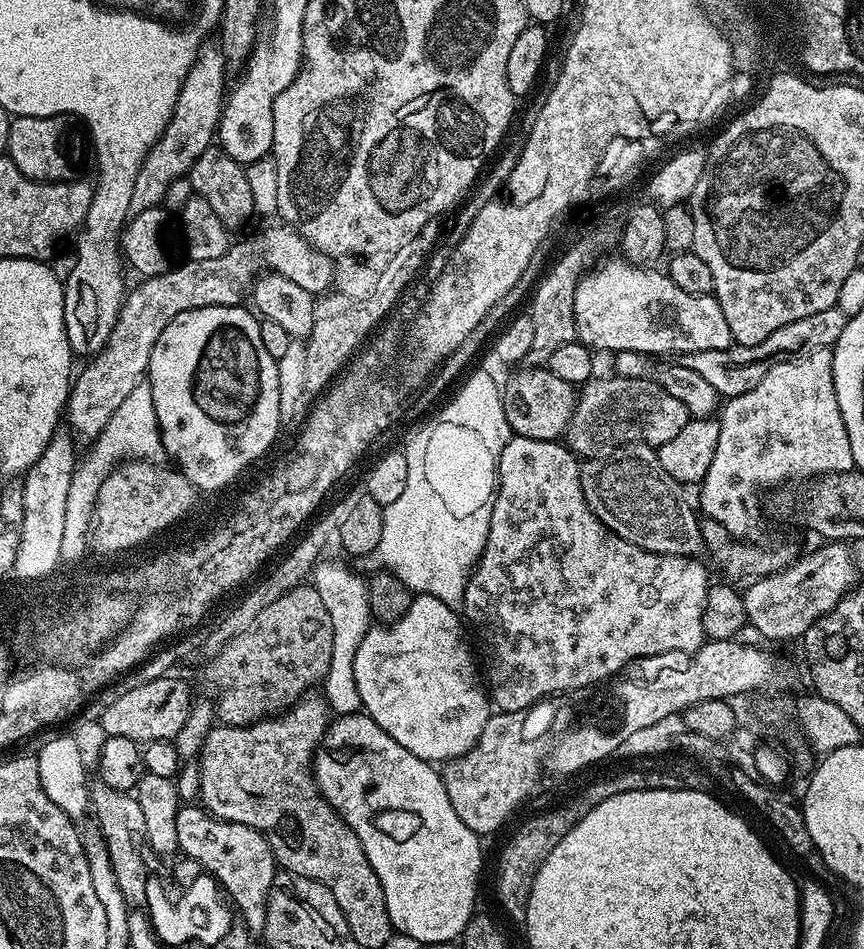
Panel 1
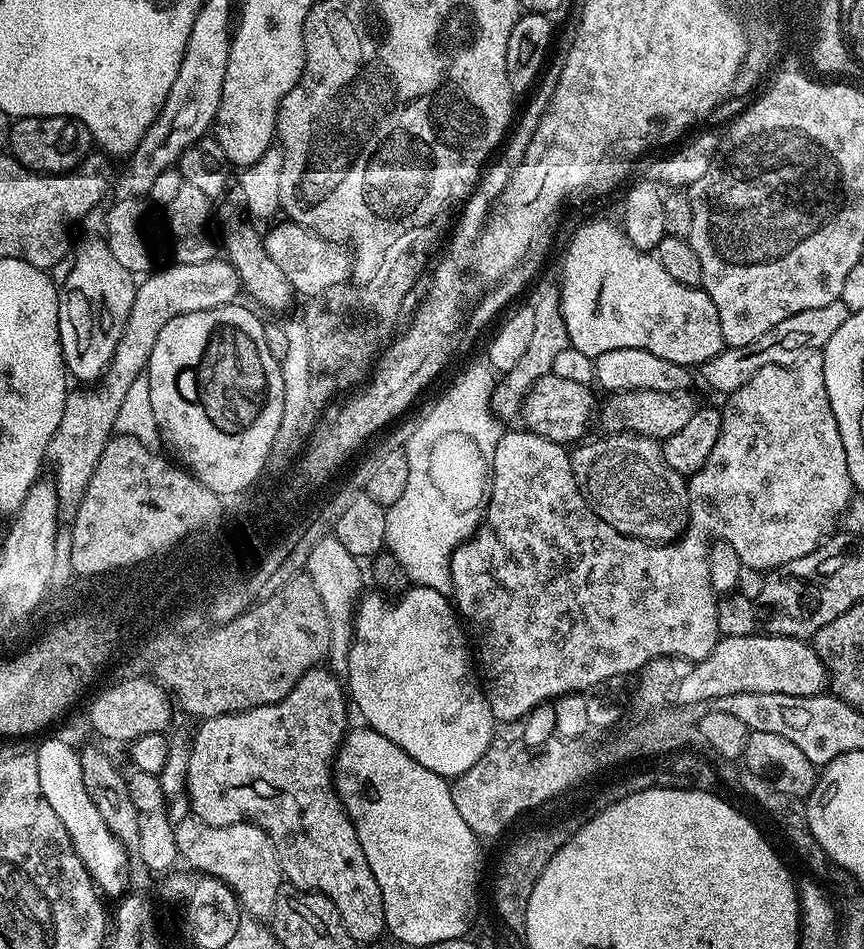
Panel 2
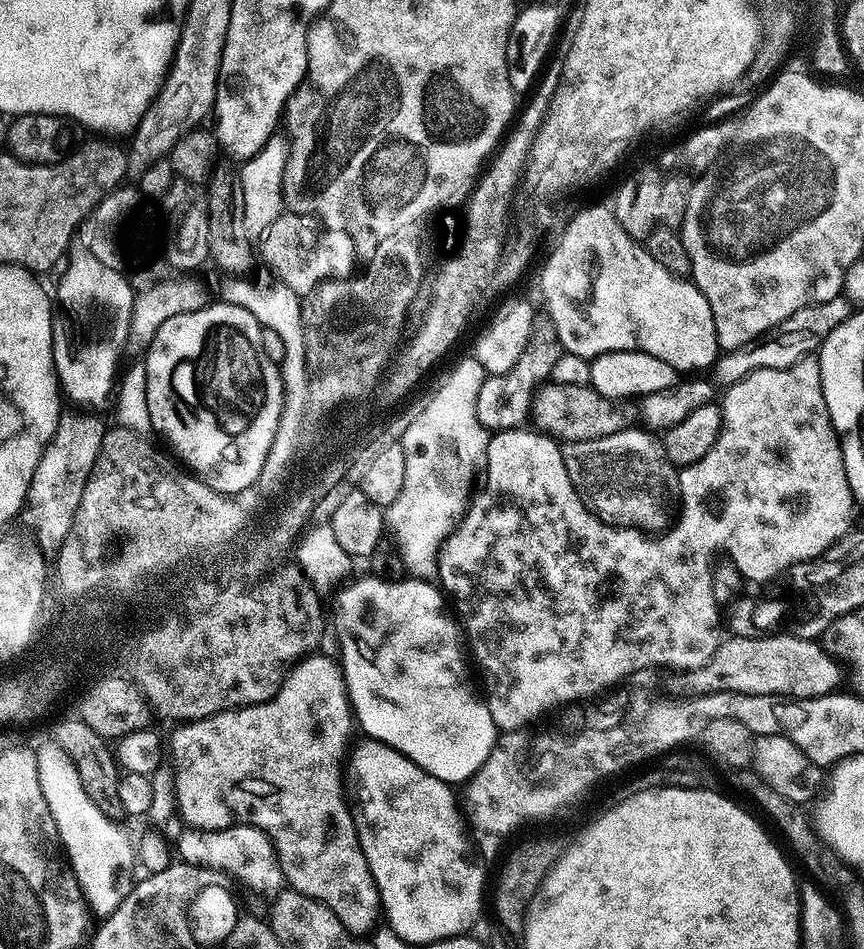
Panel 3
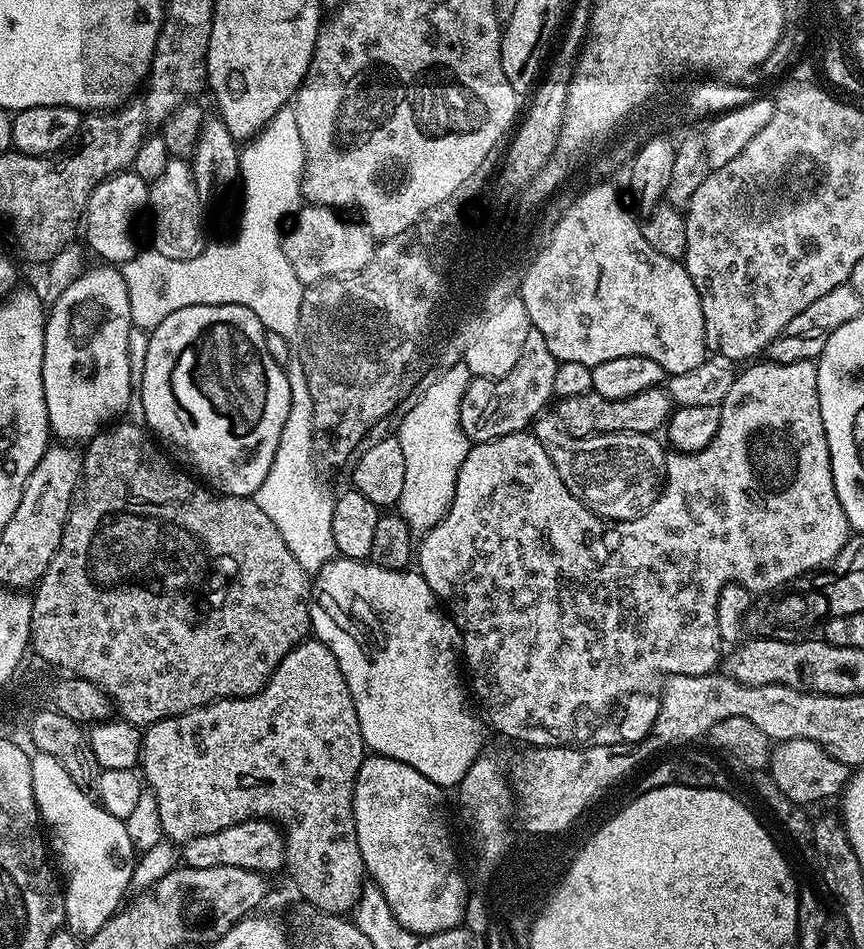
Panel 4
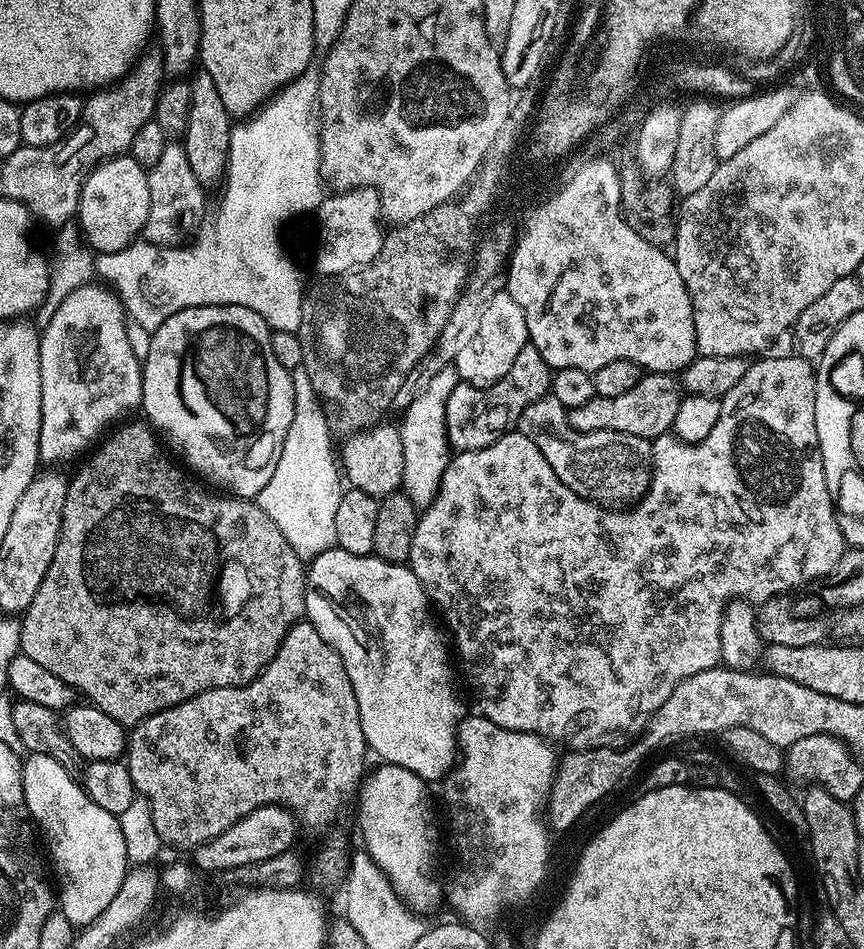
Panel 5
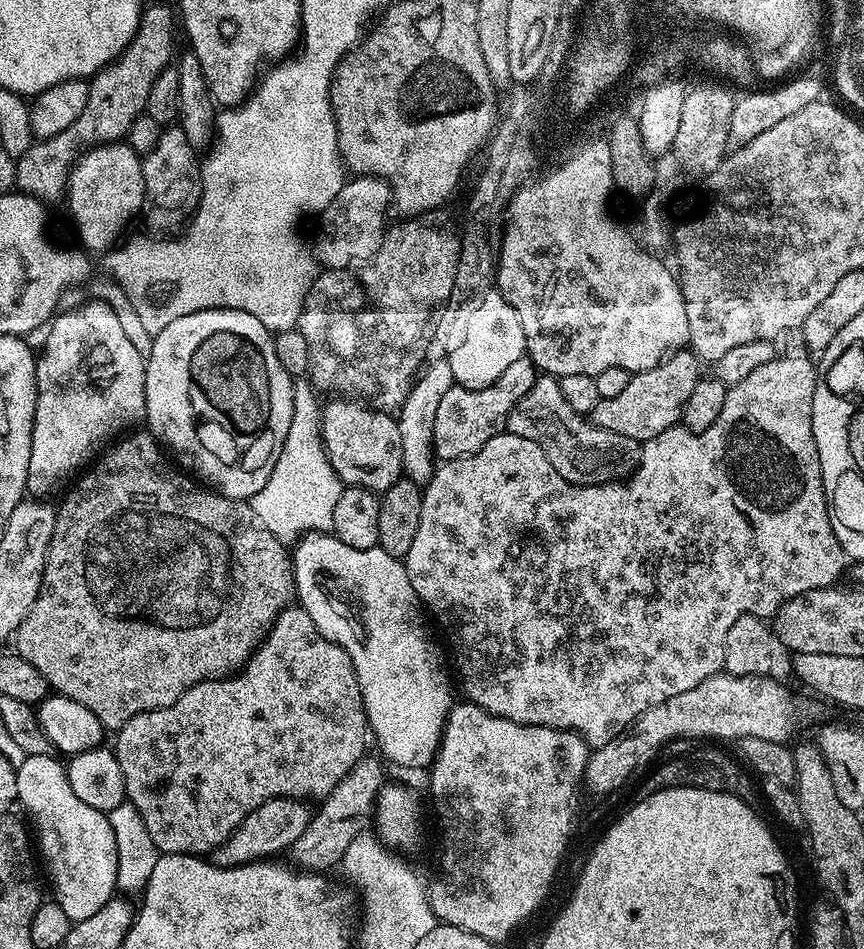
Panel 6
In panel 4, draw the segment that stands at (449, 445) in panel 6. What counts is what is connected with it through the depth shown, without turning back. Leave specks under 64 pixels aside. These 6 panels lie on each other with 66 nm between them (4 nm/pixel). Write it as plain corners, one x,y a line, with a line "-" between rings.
531,327
522,345
522,354
518,354
518,362
514,362
514,370
510,370
510,374
499,376
497,380
469,379
468,389
460,403
460,425
469,441
486,444
490,440
525,431
547,409
544,407
548,399
553,399
557,363
554,354
550,354
550,346
546,346
546,338

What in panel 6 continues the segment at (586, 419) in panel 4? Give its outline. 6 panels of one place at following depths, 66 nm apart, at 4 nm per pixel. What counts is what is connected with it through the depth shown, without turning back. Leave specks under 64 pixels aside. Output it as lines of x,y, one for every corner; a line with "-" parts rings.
673,352
658,366
632,374
626,388
614,398
600,399
598,406
594,406
590,413
591,423
602,430
610,430
629,442
643,442
662,434
662,430
677,427
684,415
686,398
690,398
694,386
702,379
700,367
702,364
695,352

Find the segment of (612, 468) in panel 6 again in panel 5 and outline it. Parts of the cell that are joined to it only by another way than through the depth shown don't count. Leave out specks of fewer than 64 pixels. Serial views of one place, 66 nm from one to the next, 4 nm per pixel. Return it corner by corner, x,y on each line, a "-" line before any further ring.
546,395
522,410
518,431
550,462
554,474
587,500
605,506
628,506
645,496
652,485
652,441
621,432
579,432
568,425
568,414
558,398

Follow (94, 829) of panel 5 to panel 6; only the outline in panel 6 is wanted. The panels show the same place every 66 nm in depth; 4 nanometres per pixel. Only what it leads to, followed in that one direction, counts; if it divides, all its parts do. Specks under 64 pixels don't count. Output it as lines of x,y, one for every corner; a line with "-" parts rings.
37,754
26,756
16,769
16,799
19,807
32,815
36,823
34,836
40,839
40,852
48,863
48,872
52,875
52,888
57,904
66,910
66,918
77,922
96,914
117,891
116,875
118,874
118,848
114,842
114,830
110,830
107,815
99,812
78,798
68,781
68,770
63,763
59,764
52,756

